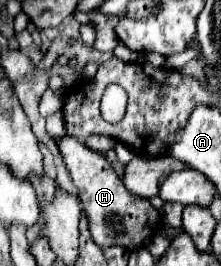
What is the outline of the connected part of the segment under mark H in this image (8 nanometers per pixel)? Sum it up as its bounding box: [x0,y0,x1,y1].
[58,135,160,249]

